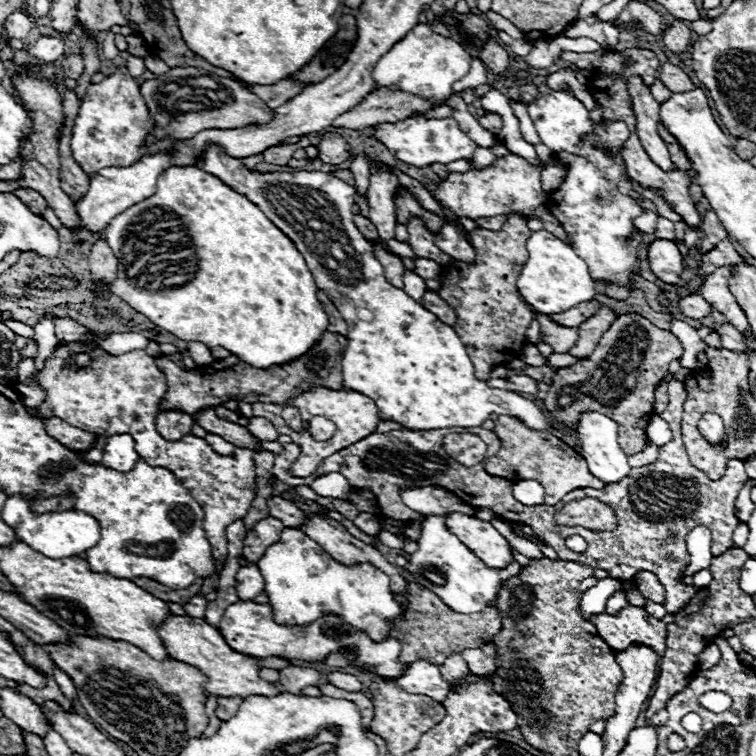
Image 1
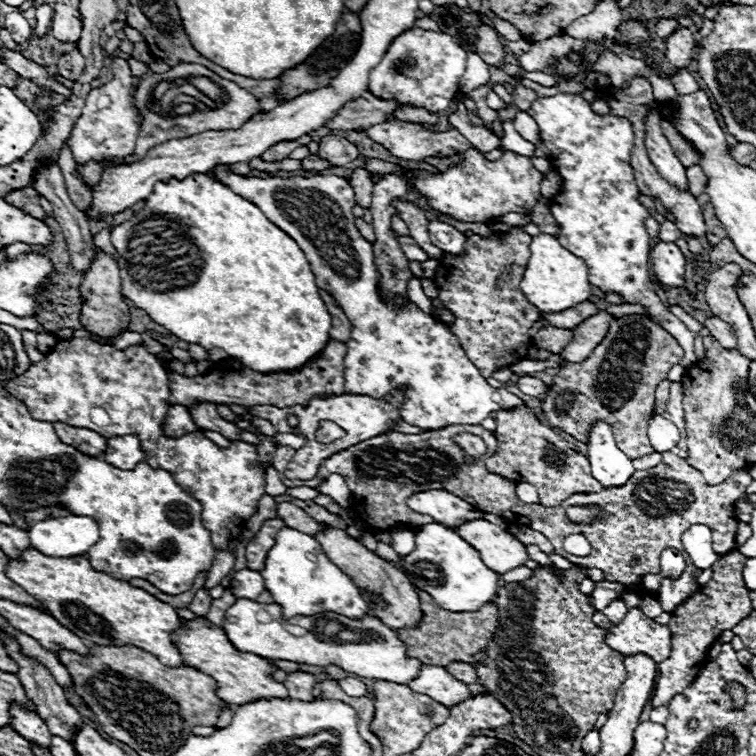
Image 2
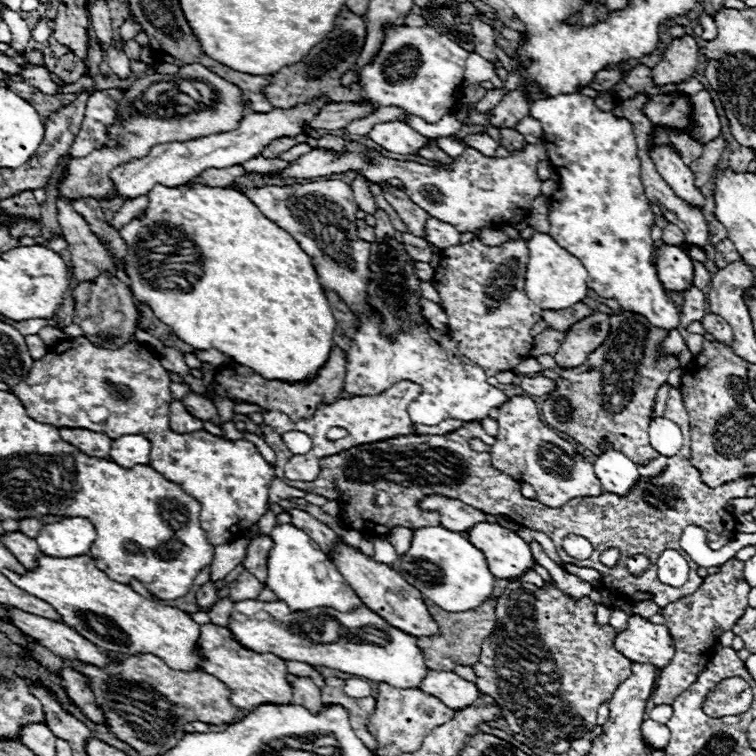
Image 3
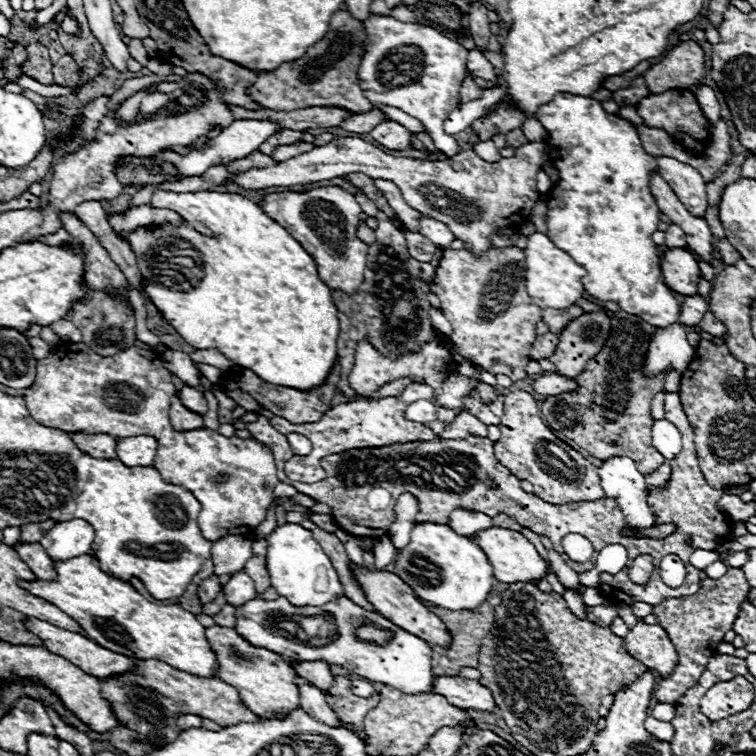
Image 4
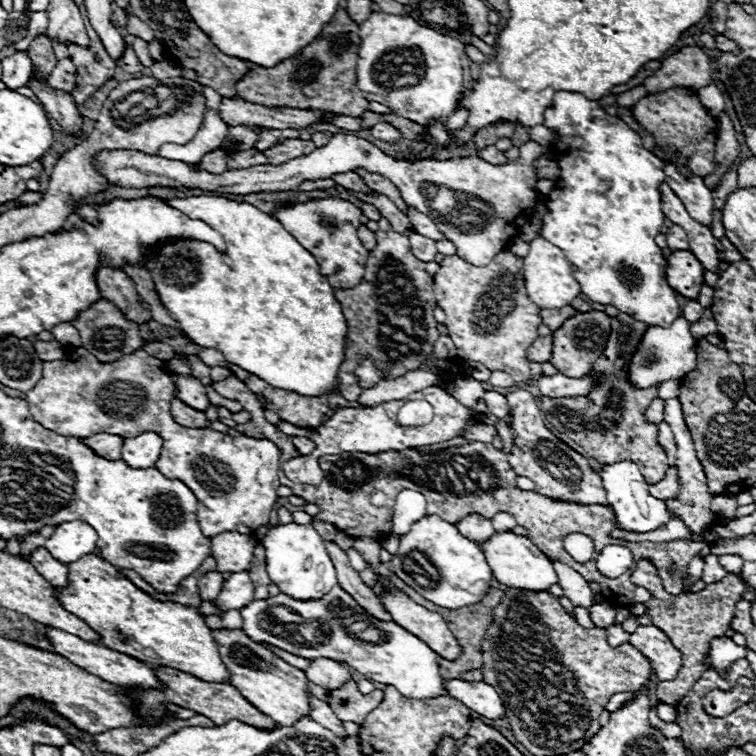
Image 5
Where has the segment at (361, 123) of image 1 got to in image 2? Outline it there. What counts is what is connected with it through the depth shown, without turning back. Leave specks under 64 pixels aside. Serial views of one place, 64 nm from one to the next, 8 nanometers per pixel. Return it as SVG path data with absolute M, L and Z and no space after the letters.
M366 92L366 98L348 102L326 126L334 130L368 130L374 124L392 120L392 114L404 106L406 104L398 104L398 100L378 100L374 94Z

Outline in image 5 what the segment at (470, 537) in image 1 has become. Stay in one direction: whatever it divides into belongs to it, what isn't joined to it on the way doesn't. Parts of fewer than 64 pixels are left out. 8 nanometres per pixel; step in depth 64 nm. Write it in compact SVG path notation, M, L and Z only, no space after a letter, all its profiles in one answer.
M494 532L492 538L482 542L482 550L486 552L486 560L494 572L494 578L500 584L512 588L528 588L528 590L546 590L548 586L558 582L554 566L546 554L538 550L532 540L526 536L518 536L514 532Z

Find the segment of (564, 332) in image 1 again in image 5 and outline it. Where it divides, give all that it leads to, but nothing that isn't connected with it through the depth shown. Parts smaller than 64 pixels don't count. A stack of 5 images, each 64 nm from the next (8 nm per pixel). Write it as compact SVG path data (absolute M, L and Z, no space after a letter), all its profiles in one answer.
M552 334L538 336L528 350L528 360L530 362L548 362L550 356L552 356Z

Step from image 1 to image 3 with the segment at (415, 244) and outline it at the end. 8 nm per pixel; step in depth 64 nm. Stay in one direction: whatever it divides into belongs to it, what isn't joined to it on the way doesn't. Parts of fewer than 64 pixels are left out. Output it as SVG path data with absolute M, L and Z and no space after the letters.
M388 188L386 192L390 194L390 196L386 196L388 204L398 212L402 222L408 226L408 232L426 240L424 228L426 228L426 220L430 218L430 214L426 210L418 208L404 192L400 192L396 188Z

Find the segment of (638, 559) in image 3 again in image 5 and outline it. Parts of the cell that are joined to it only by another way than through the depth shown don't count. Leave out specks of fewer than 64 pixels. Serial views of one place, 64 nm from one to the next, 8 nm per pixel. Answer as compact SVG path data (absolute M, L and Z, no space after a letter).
M638 560L634 566L634 572L632 572L632 580L636 584L642 584L644 588L648 588L654 594L654 598L644 604L646 614L652 618L652 624L662 628L662 632L666 632L666 636L670 636L672 644L684 654L678 676L670 682L658 682L656 696L664 704L678 704L678 698L686 696L686 692L698 682L698 678L706 670L706 656L708 656L710 640L720 638L726 634L726 630L730 630L730 622L734 618L736 604L742 600L746 584L740 578L740 574L728 572L720 582L706 584L706 588L696 594L674 596L674 594L664 592L660 578L656 576L656 572L650 572L650 570L654 570L654 564L650 564L650 560Z

